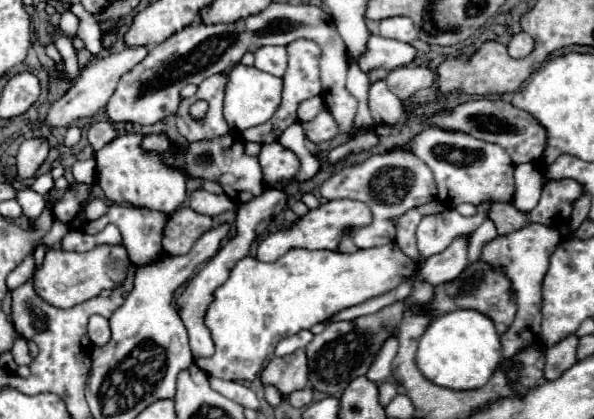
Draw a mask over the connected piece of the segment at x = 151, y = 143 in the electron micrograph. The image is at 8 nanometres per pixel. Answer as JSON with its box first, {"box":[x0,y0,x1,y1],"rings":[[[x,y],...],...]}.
{"box":[142,134,170,150],"rings":[[[148,134],[146,138],[144,138],[144,142],[142,142],[142,148],[144,150],[168,150],[168,146],[170,146],[170,140],[166,138],[166,136],[162,136],[162,134]]]}

